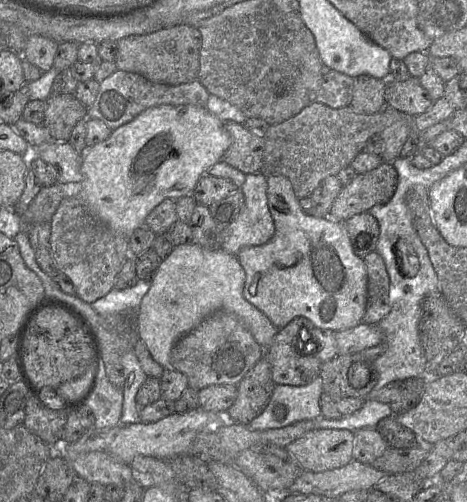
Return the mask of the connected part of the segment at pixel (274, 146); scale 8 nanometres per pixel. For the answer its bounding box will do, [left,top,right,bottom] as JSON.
[262,101,415,199]

